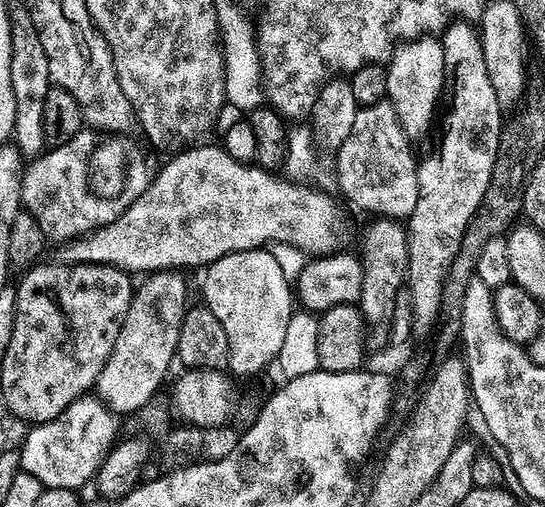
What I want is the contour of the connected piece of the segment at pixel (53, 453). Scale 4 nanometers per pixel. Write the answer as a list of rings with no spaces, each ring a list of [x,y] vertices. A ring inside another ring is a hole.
[[[86,395],[72,401],[55,419],[34,424],[19,446],[21,468],[30,473],[46,489],[81,491],[97,475],[106,453],[118,440],[118,418],[94,396]]]

